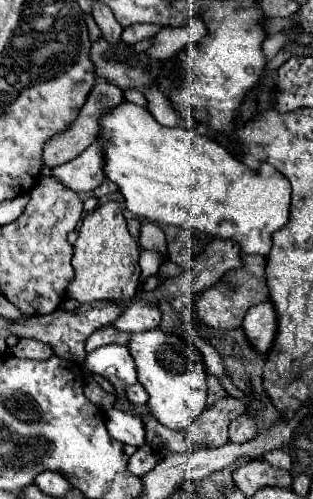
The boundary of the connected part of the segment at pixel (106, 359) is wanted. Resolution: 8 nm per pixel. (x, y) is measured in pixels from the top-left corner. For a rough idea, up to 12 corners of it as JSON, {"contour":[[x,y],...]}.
{"contour":[[127,346],[87,354],[85,370],[109,380],[121,410],[133,414],[125,388],[137,382]]}

